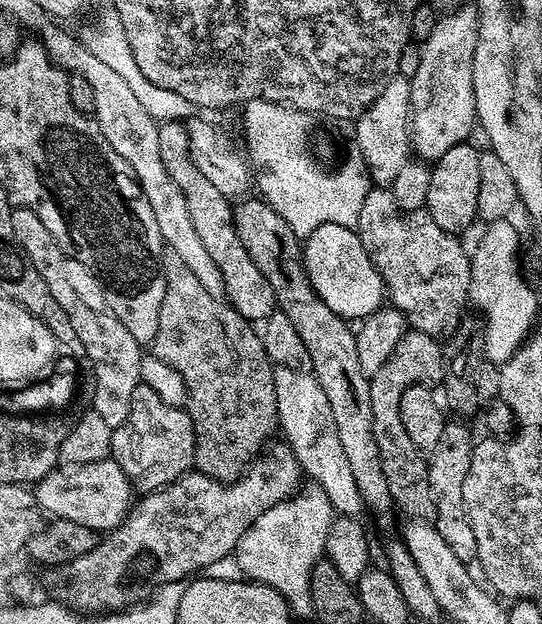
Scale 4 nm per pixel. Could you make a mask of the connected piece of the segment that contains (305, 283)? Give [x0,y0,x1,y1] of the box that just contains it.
[232,196,394,514]

